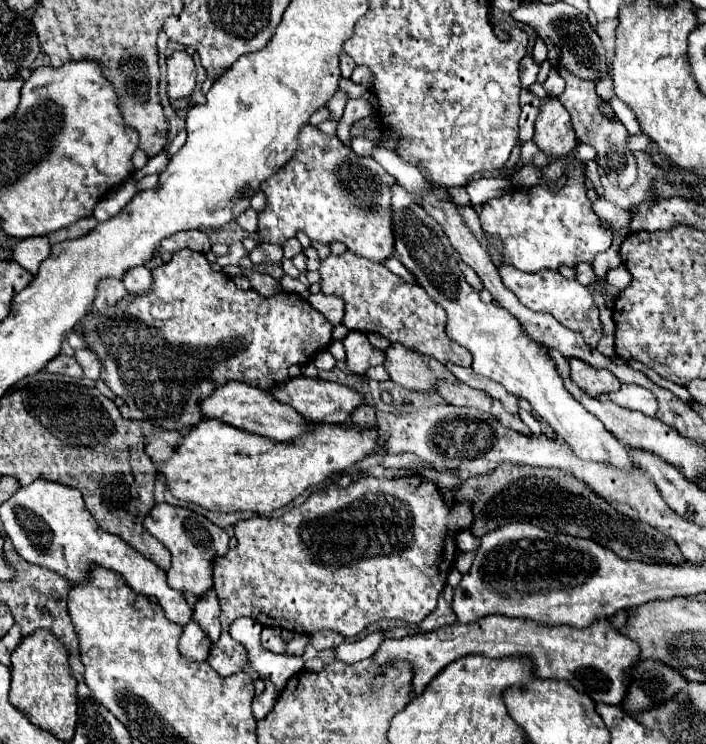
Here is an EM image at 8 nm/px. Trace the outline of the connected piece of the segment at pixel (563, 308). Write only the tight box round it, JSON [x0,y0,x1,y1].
[498,265,604,347]

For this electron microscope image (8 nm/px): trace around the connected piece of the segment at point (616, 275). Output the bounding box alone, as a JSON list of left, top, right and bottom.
[606,265,630,291]

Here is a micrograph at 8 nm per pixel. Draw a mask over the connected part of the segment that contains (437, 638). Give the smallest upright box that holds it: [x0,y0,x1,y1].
[376,619,482,695]

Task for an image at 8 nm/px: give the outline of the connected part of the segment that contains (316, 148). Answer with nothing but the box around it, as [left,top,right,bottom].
[258,125,392,263]

